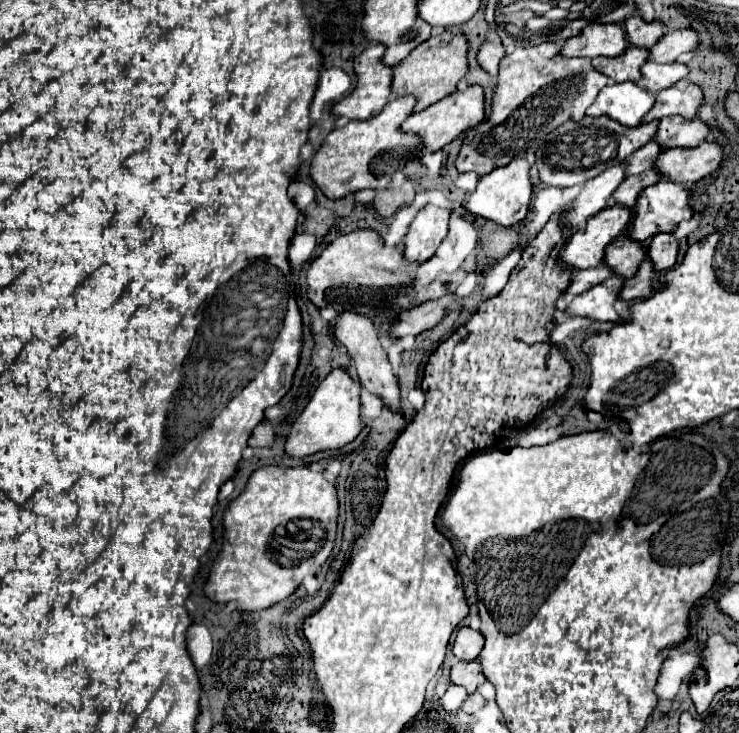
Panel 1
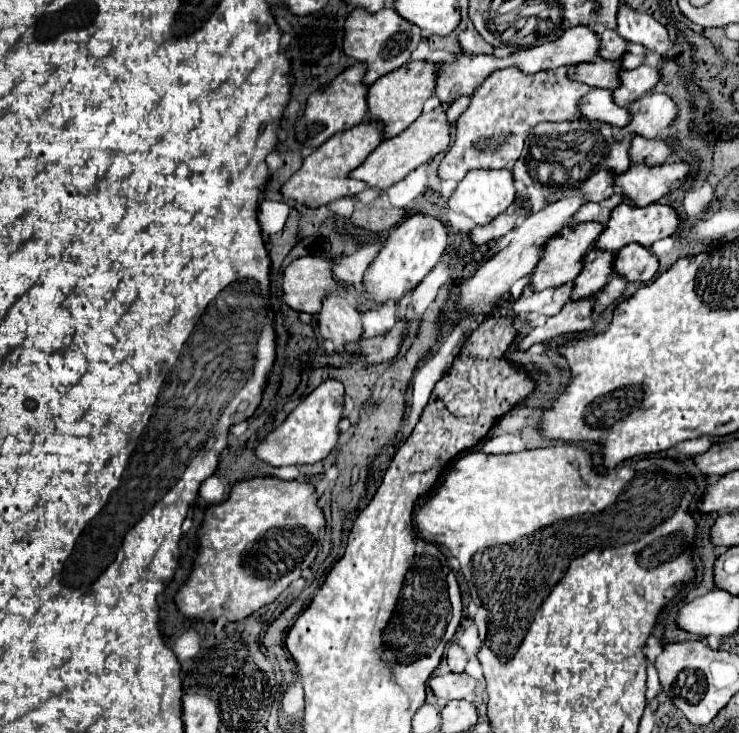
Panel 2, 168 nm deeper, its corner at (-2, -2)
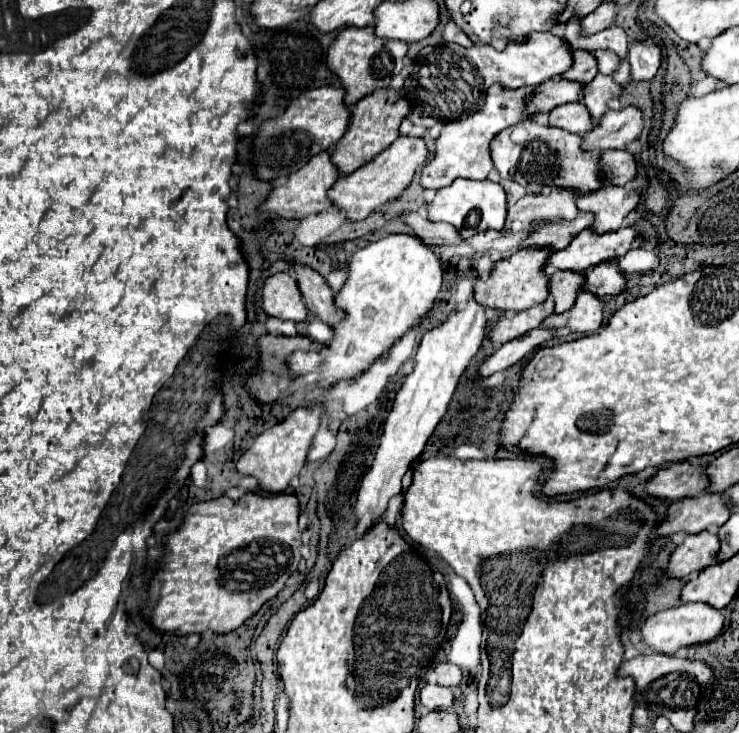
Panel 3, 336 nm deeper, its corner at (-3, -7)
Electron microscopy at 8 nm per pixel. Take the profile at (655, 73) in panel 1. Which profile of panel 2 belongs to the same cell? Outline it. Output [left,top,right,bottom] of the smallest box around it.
[613,65,659,107]

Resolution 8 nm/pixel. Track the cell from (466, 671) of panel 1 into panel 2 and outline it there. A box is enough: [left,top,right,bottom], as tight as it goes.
[429,673,475,699]

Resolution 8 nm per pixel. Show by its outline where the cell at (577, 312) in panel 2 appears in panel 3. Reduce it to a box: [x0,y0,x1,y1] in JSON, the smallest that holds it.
[480,328,556,376]

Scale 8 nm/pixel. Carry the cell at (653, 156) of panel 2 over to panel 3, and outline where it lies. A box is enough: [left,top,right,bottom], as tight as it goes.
[602,150,638,186]

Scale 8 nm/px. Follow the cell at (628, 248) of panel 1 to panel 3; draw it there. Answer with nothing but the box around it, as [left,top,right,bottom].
[550,270,582,314]

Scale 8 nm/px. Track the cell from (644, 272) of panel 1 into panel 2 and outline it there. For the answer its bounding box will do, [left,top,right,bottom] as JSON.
[593,277,625,313]

